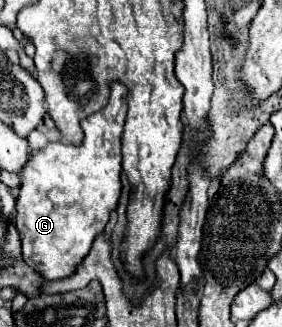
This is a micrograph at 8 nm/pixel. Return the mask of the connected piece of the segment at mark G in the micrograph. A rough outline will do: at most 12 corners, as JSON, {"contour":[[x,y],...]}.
{"contour":[[126,87],[24,165],[22,257],[70,277],[122,190]]}

